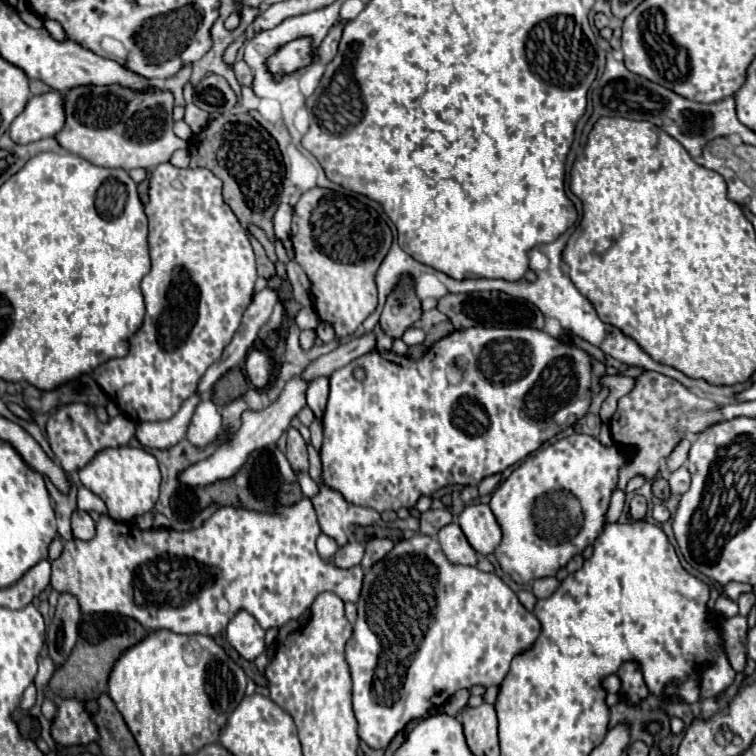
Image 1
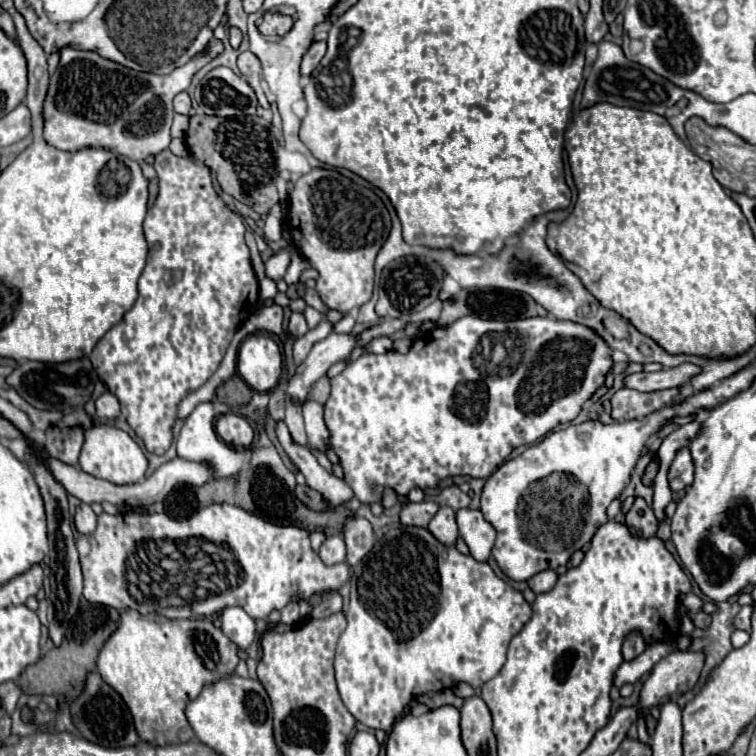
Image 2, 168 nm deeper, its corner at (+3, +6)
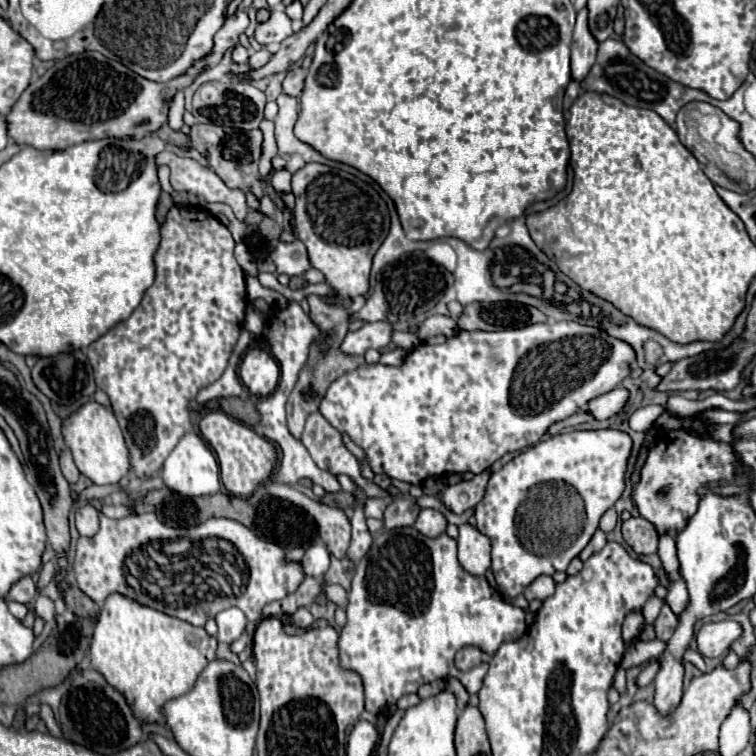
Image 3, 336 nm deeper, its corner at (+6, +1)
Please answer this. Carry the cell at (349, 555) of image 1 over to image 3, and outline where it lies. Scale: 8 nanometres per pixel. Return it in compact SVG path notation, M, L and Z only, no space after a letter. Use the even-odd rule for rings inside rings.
M314 543L306 549L304 557L300 559L302 571L308 577L322 577L328 571L330 565L330 553L324 547L324 543Z

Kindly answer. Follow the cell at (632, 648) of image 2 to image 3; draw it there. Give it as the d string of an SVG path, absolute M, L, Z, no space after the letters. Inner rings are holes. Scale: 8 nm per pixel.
M630 611L624 619L624 625L622 625L622 637L626 643L632 643L636 637L640 637L644 629L644 617L642 617L642 611Z

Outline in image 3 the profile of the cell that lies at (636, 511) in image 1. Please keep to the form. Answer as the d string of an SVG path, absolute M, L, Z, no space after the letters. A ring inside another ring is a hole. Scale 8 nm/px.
M632 517L624 521L622 533L624 533L624 541L638 557L658 551L658 533L654 525L650 525L650 521L642 517Z

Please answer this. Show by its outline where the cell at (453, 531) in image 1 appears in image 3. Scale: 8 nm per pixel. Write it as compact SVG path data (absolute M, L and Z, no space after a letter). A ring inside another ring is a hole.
M422 509L420 515L416 517L414 527L426 537L438 537L440 533L446 531L446 519L442 513L434 509Z

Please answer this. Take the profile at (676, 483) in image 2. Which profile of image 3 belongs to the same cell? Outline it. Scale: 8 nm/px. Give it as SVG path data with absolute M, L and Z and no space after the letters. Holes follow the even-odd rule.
M686 429L666 431L664 437L648 451L646 463L640 471L640 481L632 487L632 501L638 507L640 517L650 521L656 527L658 535L672 533L676 537L682 531L682 525L686 525L686 521L698 509L698 501L702 497L700 487L706 487L708 483L718 483L718 481L734 481L740 475L748 475L748 473L750 469L740 461L738 453L734 453L734 447L730 443L716 441L710 431L704 431L704 433L694 433Z

